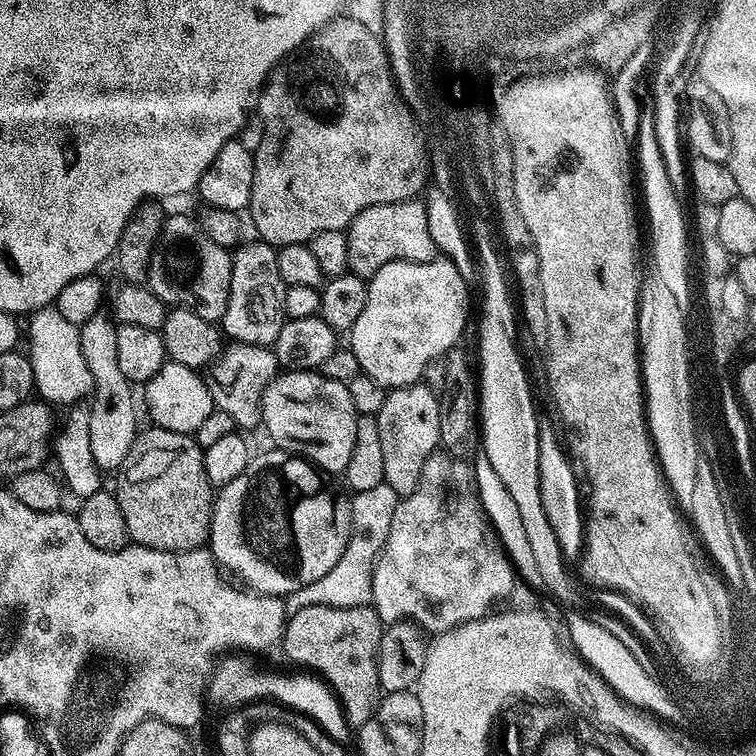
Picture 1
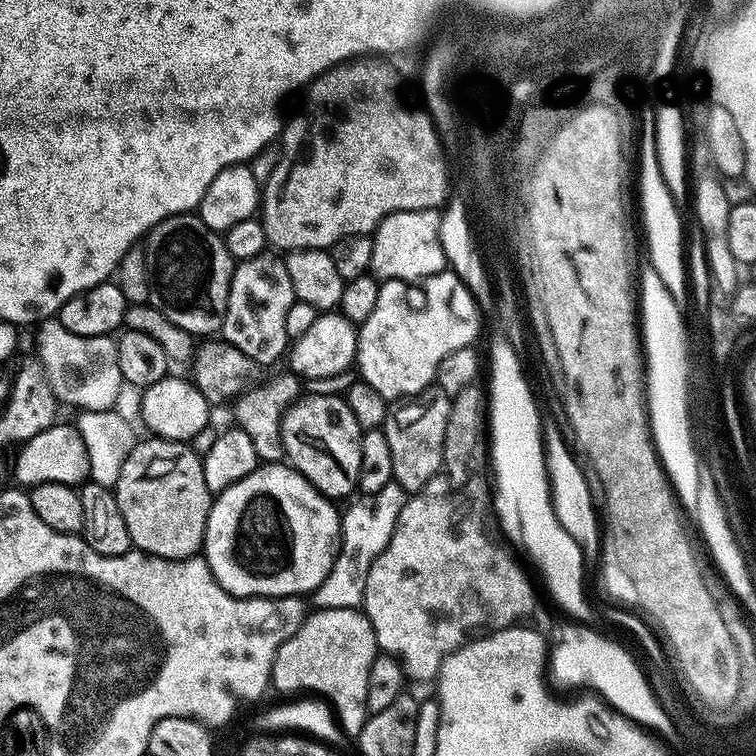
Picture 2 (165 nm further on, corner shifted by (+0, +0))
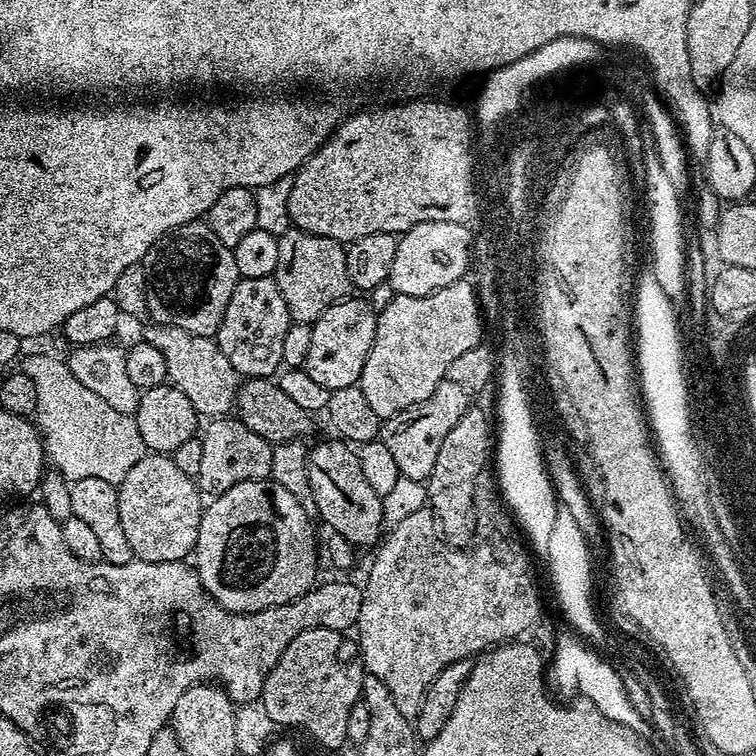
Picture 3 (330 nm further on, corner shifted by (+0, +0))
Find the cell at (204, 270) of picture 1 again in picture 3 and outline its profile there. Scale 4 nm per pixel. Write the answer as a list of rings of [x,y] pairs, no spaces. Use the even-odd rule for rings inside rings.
[[[191,220],[170,230],[143,258],[144,273],[148,275],[148,316],[155,323],[178,326],[190,334],[215,337],[220,329],[230,294],[242,278],[228,248],[207,222]]]

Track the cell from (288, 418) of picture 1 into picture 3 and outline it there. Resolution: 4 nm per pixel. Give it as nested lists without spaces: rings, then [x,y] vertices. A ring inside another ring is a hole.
[[[335,439],[311,445],[308,453],[313,503],[335,535],[346,538],[354,546],[375,545],[382,536],[380,528],[385,527],[383,499],[366,478],[357,449],[343,439]]]

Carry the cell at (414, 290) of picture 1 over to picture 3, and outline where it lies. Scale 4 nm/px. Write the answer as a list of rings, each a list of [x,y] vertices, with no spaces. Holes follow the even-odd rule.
[[[467,279],[460,280],[457,284],[451,284],[445,288],[440,288],[436,292],[431,292],[428,296],[401,296],[396,294],[390,302],[390,306],[379,309],[376,318],[376,337],[372,343],[370,354],[364,363],[364,369],[358,381],[362,394],[366,394],[366,398],[370,402],[370,407],[375,410],[382,418],[387,418],[398,414],[402,410],[406,410],[410,406],[414,406],[418,402],[422,402],[426,398],[430,398],[430,394],[434,394],[436,387],[444,381],[448,375],[448,367],[450,362],[454,362],[454,358],[459,358],[462,354],[466,354],[466,350],[473,348],[475,344],[481,343],[484,332],[484,324],[480,321],[480,304],[476,301],[476,292],[468,285]]]

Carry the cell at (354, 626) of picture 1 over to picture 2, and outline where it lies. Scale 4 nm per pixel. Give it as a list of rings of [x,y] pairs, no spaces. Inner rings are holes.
[[[321,608],[309,611],[302,626],[282,642],[272,663],[273,689],[292,694],[315,694],[330,705],[344,730],[345,737],[359,737],[370,713],[366,706],[366,690],[370,666],[378,649],[374,626],[363,611],[354,608]]]

